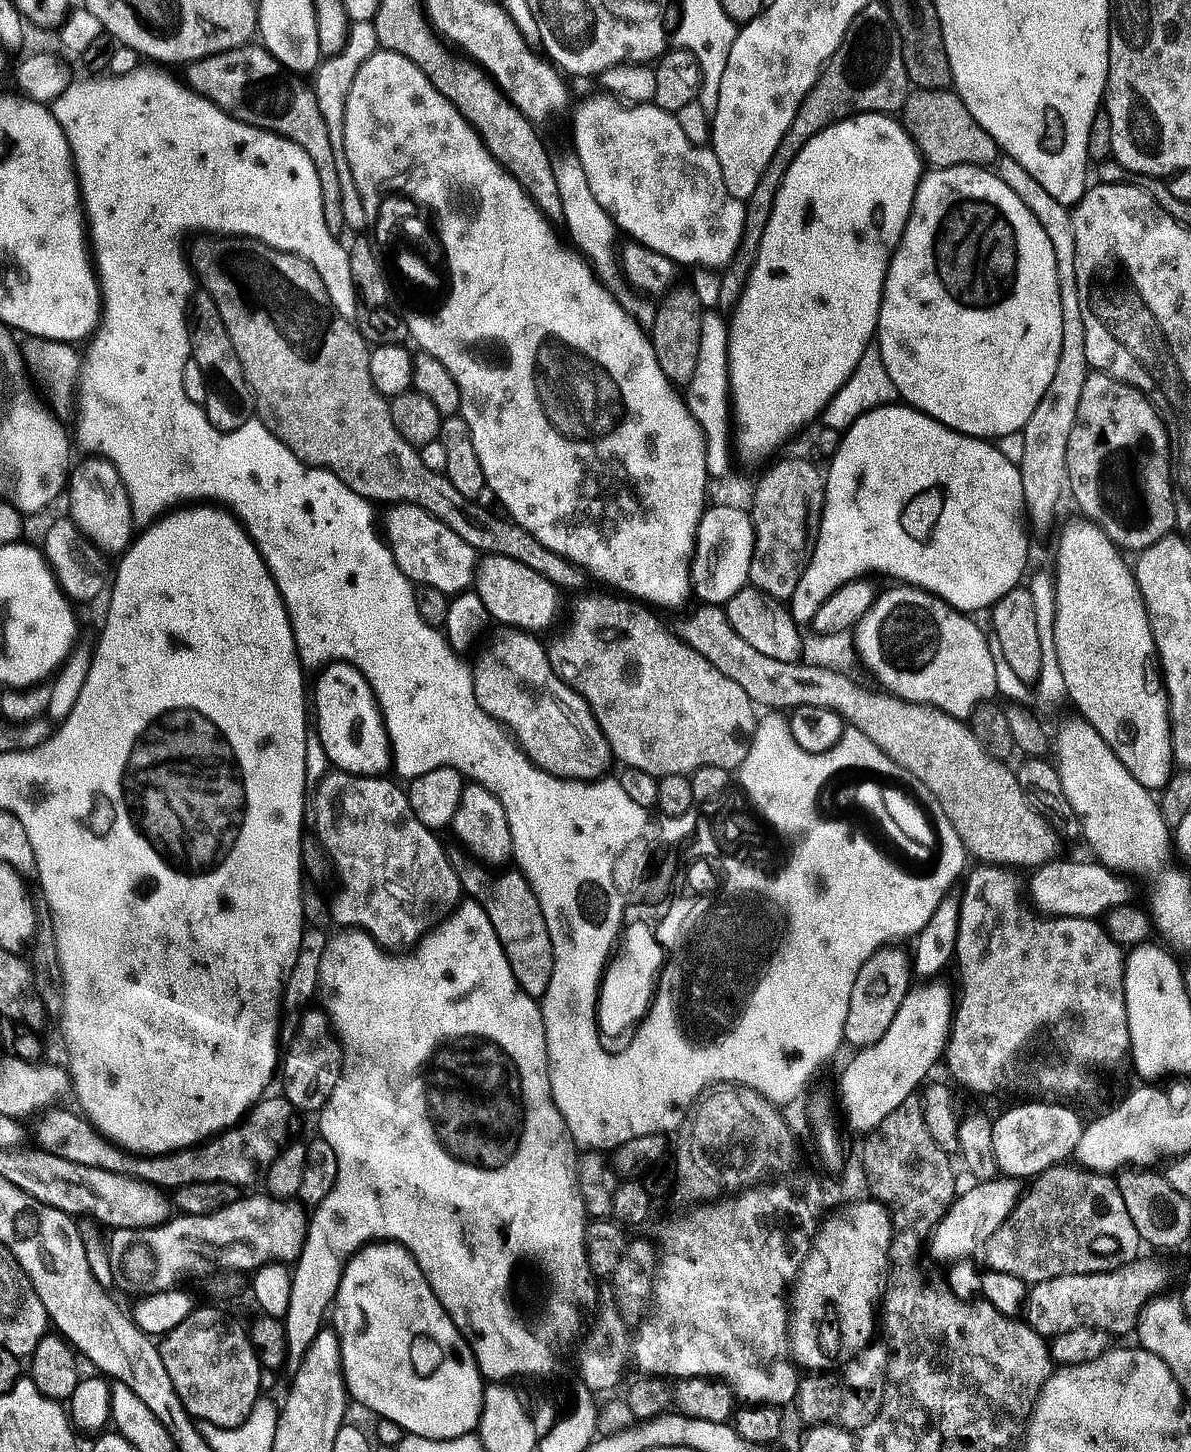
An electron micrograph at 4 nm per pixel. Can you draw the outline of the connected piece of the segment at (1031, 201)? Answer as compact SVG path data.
M1001 155L998 160L998 175L1002 182L1006 182L1006 186L1010 186L1010 190L1014 190L1014 194L1018 194L1018 198L1022 198L1022 202L1026 202L1030 214L1034 214L1034 218L1042 222L1042 230L1046 230L1046 234L1050 234L1050 242L1054 242L1054 258L1058 258L1058 282L1062 298L1062 354L1058 358L1058 370L1054 374L1054 382L1050 382L1047 396L1024 427L1024 453L1018 456L1027 515L1031 519L1033 516L1037 530L1044 532L1056 516L1060 495L1063 492L1065 495L1069 487L1070 430L1074 430L1082 386L1086 386L1086 378L1090 375L1086 358L1086 322L1082 318L1082 302L1076 281L1076 243L1071 211L1062 207L1058 198L1050 198L1049 192L1021 164L1014 158Z

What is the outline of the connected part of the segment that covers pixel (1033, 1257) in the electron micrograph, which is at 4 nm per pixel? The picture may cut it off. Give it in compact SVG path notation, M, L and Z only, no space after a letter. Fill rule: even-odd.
M1065 1162L1047 1168L1027 1185L1013 1212L990 1238L982 1251L982 1257L991 1271L1010 1274L1010 1278L1018 1278L1031 1286L1050 1282L1054 1278L1113 1272L1135 1261L1141 1255L1140 1248L1142 1249L1142 1241L1129 1211L1126 1210L1117 1177Z

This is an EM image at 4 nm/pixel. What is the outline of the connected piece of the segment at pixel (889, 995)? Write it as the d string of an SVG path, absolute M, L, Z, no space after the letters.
M885 946L876 952L858 970L854 988L850 994L850 1010L846 1014L844 1044L852 1050L868 1048L878 1043L890 1026L899 1007L907 998L913 985L913 961L909 953L904 953L900 946Z

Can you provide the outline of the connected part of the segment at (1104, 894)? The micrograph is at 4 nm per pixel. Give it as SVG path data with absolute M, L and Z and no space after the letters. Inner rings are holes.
M1057 859L1040 865L1031 873L1030 900L1041 913L1050 916L1081 916L1084 920L1103 917L1123 904L1131 905L1132 888L1121 873L1104 867L1099 862L1079 864L1076 860Z

